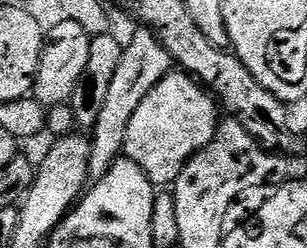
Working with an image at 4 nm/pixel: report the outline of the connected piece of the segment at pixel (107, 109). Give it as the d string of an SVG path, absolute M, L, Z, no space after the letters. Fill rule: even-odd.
M146 27L140 29L123 50L120 64L116 67L116 74L108 87L107 99L100 109L100 116L90 135L93 152L103 153L108 161L121 154L125 146L128 121L139 107L140 101L165 75L170 73L174 65L170 54L163 49L162 43L155 37L153 31Z

